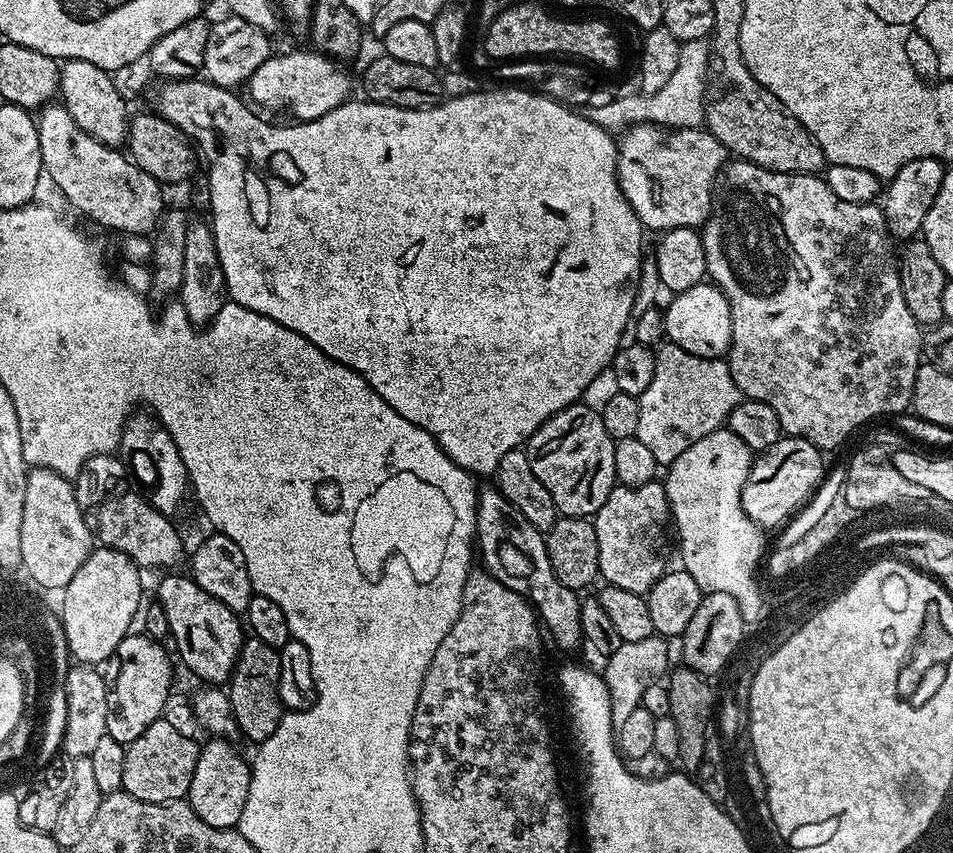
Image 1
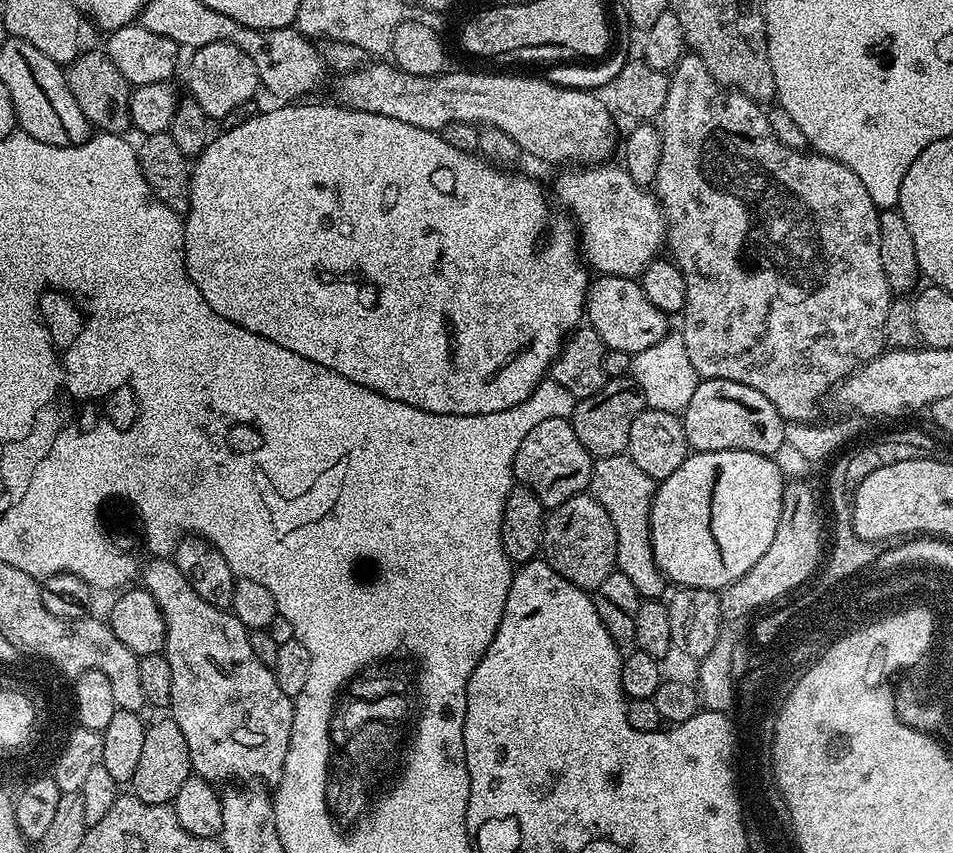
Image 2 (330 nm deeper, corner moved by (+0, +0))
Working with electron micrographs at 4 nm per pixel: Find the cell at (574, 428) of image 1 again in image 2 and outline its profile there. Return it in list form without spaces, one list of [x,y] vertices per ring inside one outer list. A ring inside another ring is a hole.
[[[546,418],[546,422],[534,426],[534,430],[522,438],[522,446],[518,446],[518,454],[514,458],[512,474],[543,502],[545,509],[551,510],[581,495],[591,485],[593,463],[594,458],[586,446],[578,442],[578,434],[574,434],[571,419]]]

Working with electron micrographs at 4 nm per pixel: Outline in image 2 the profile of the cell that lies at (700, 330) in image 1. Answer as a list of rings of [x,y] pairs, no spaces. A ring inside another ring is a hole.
[[[597,275],[588,286],[586,320],[598,338],[602,338],[605,349],[626,350],[633,354],[654,346],[670,332],[669,313],[658,310],[631,276]]]

